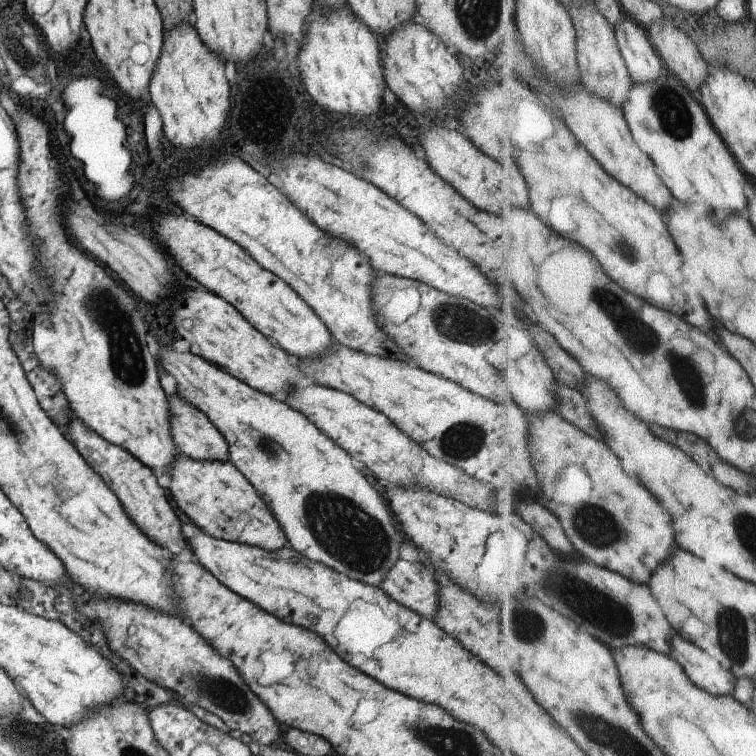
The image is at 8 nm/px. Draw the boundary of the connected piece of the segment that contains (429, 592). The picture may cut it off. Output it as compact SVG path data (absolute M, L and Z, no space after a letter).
M398 560L384 574L378 587L402 606L433 620L439 605L439 586L432 568L420 562Z

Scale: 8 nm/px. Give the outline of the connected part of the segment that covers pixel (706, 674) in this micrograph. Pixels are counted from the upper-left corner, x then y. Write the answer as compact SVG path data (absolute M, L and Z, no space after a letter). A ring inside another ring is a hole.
M676 631L671 638L672 656L676 657L696 684L717 695L734 695L739 681L712 653Z

